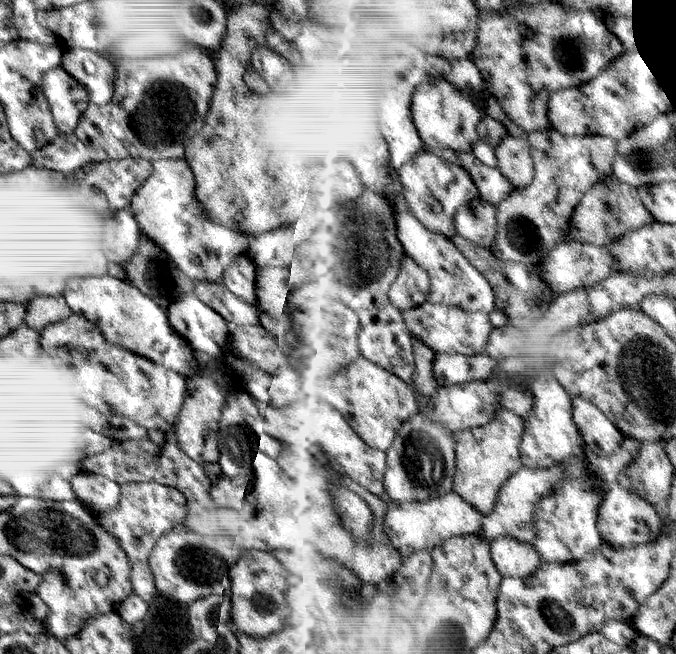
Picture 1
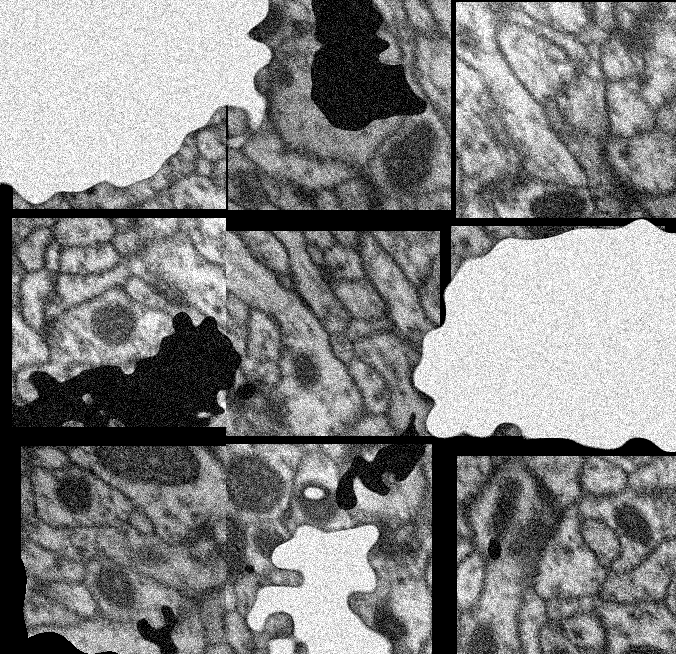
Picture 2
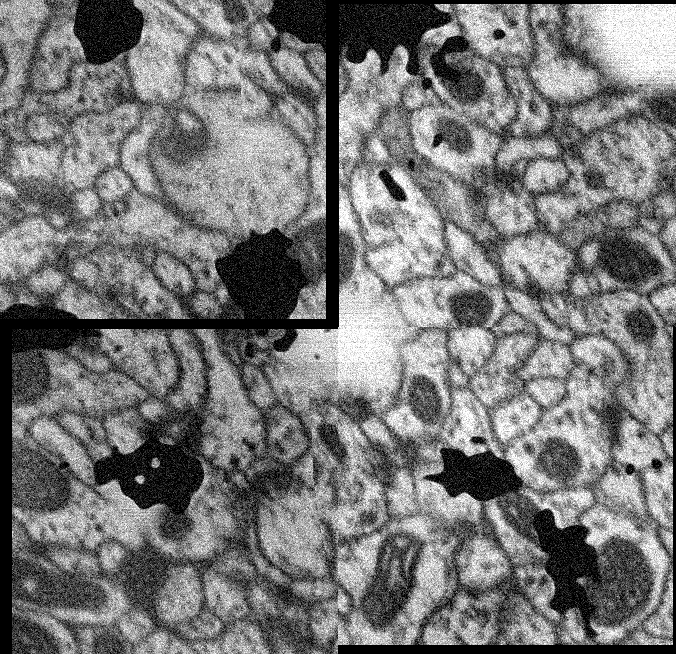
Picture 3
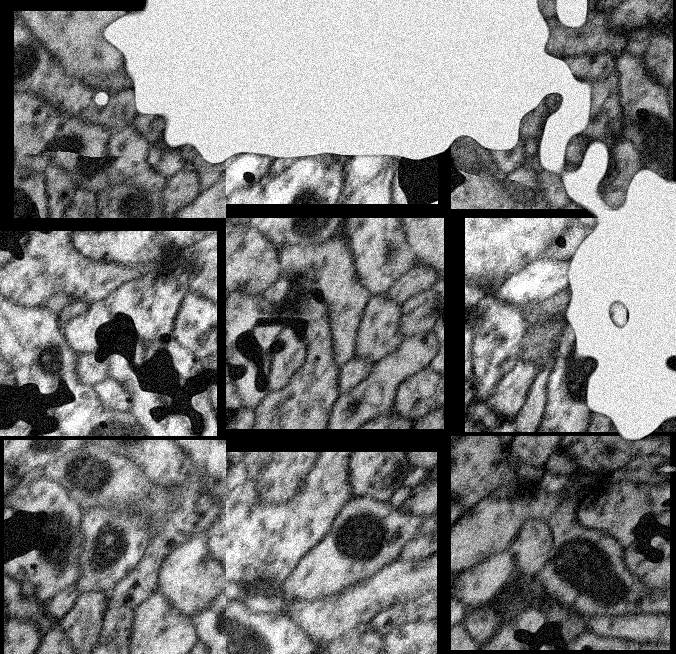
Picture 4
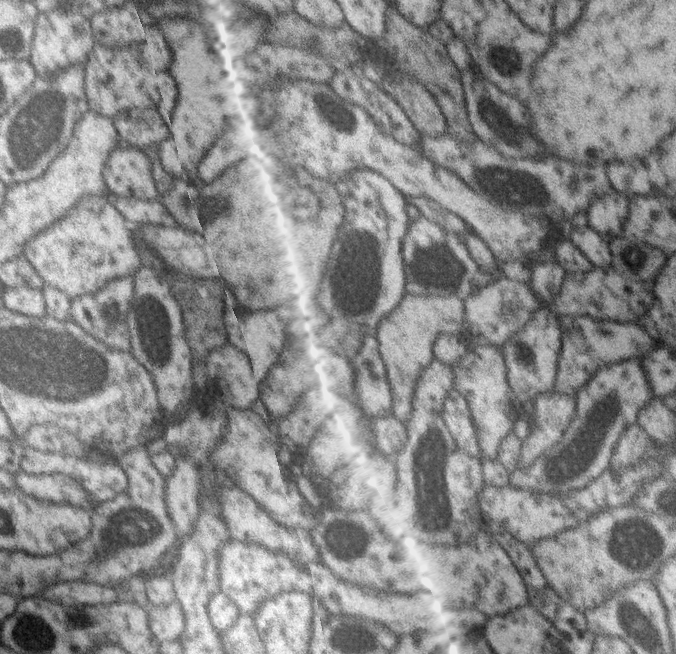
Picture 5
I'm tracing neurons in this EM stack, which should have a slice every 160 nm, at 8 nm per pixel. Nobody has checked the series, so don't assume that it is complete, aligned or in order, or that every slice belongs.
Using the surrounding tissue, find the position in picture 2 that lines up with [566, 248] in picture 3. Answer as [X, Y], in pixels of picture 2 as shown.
[645, 139]

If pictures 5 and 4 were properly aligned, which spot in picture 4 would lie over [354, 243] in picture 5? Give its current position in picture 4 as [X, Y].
[390, 194]

